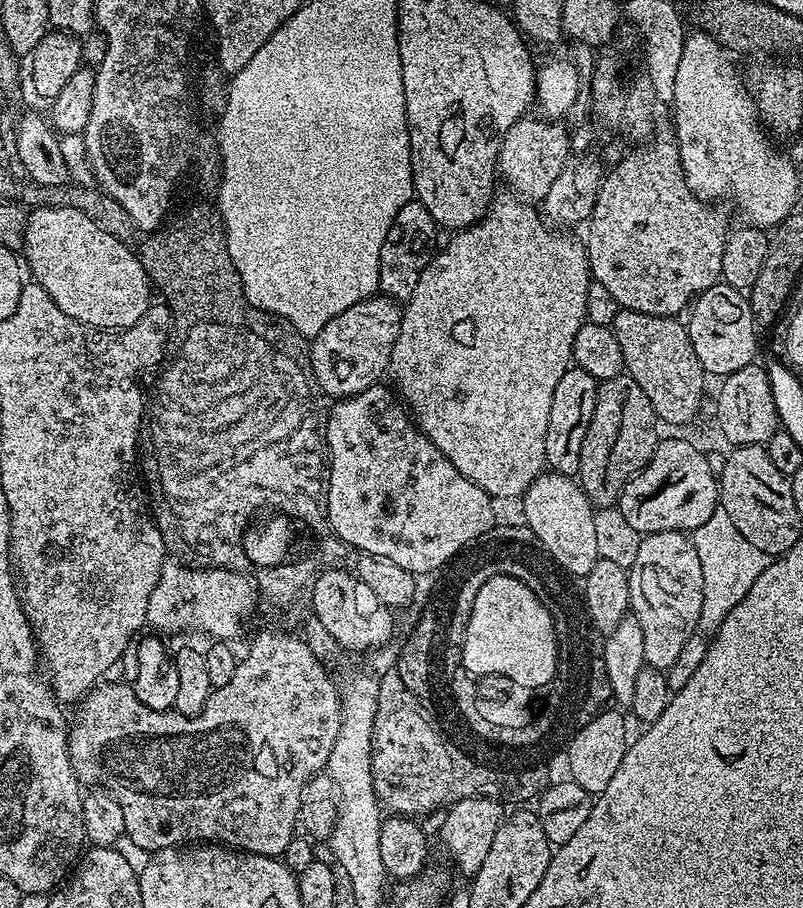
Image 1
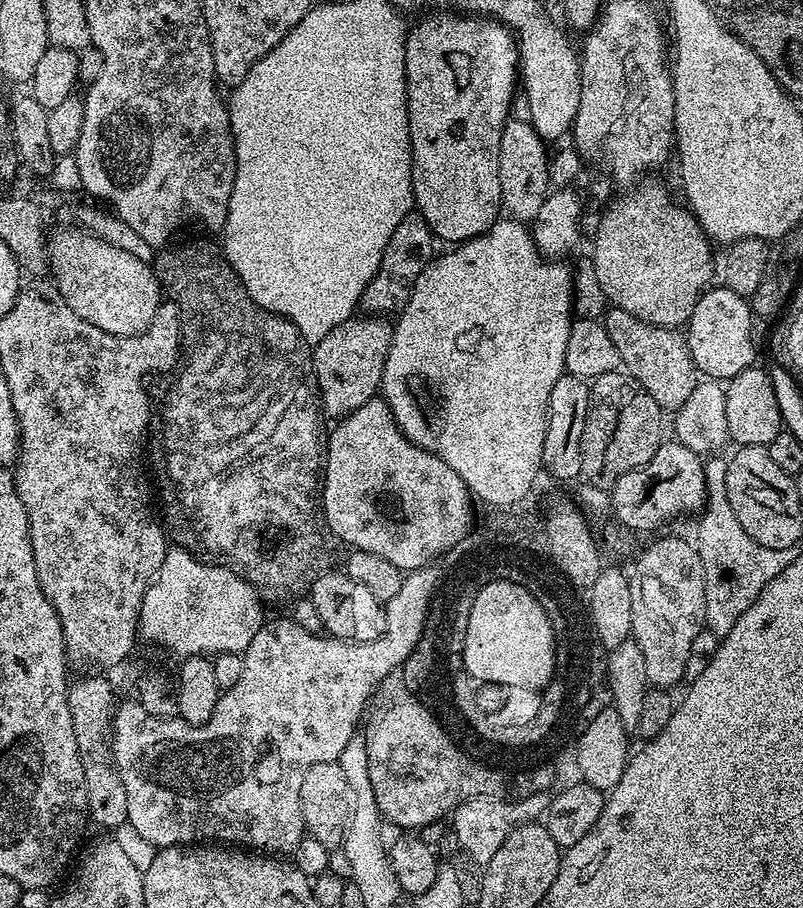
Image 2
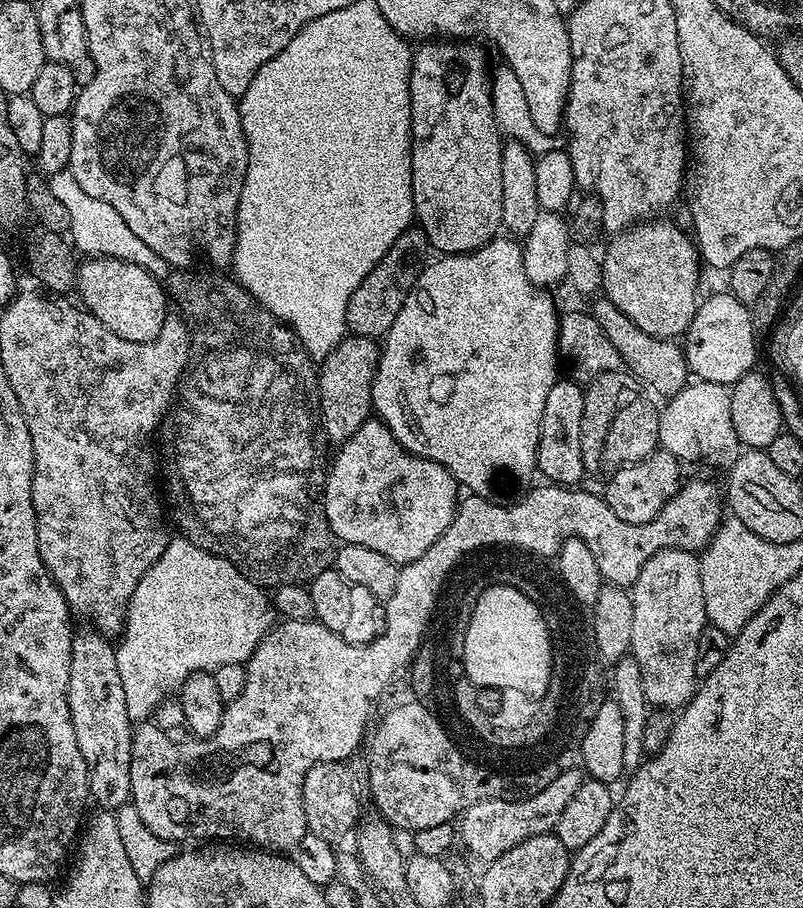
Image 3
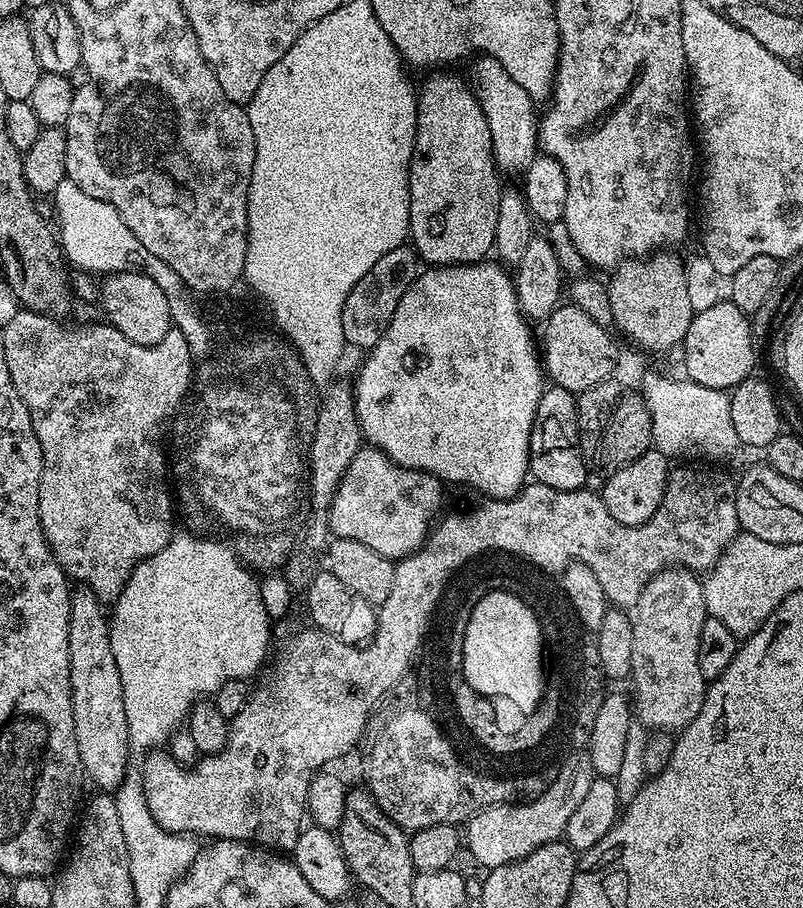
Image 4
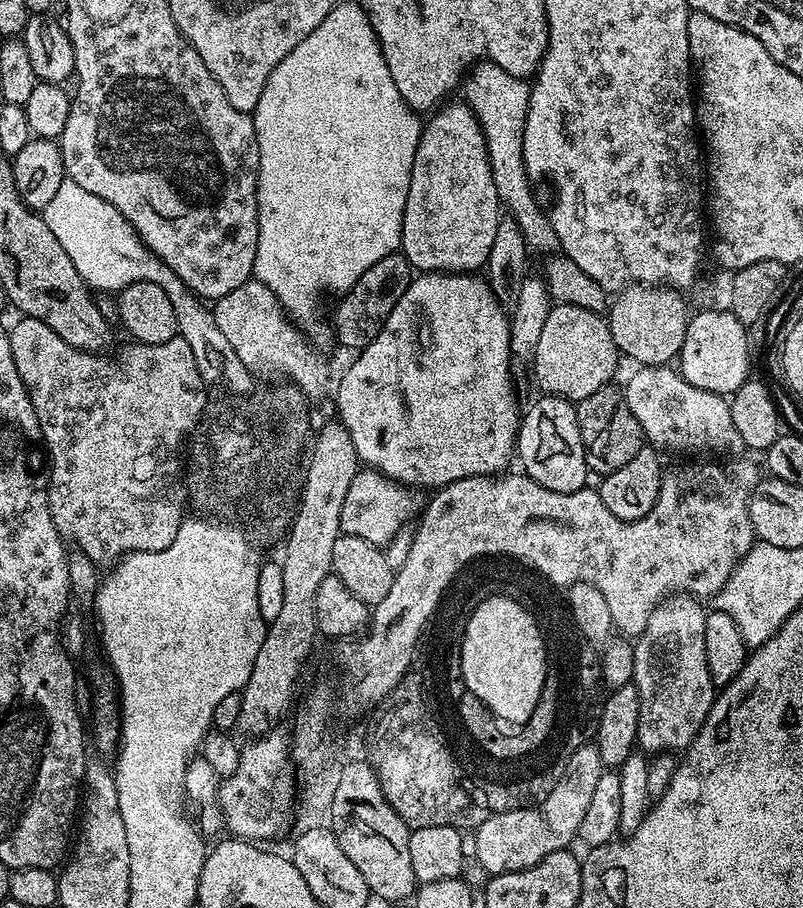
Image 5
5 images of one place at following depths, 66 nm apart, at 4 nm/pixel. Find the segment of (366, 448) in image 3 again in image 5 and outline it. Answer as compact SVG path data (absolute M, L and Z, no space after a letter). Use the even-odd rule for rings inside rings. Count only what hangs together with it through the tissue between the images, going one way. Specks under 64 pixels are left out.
M371 470L357 471L350 490L346 490L346 502L342 502L340 531L354 538L366 538L366 542L386 546L396 534L422 511L422 496L417 489L400 484L397 480Z

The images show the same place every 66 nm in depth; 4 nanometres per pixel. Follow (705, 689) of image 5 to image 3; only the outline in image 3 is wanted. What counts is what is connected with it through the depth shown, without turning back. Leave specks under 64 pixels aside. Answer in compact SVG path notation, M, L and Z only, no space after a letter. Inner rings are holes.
M681 548L658 550L630 586L634 606L633 656L642 670L642 690L656 710L680 710L698 687L698 634L708 624L702 598L700 557Z

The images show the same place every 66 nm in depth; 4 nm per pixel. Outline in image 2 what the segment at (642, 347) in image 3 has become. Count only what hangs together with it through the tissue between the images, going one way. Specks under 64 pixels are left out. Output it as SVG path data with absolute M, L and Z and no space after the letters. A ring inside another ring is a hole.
M615 306L604 313L602 323L606 334L610 334L610 342L614 342L618 349L623 371L641 384L661 410L680 409L698 383L696 363L690 354L687 335L674 328L642 322L642 318L634 318L634 314L626 314L626 310Z

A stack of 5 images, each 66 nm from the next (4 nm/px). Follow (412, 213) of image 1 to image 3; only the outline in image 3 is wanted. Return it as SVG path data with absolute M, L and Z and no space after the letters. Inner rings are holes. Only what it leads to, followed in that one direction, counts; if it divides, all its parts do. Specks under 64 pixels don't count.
M413 226L398 234L394 246L386 250L378 266L374 266L374 270L370 270L366 278L362 278L358 290L350 294L350 302L346 306L346 322L351 335L384 337L390 326L394 326L394 318L398 318L398 310L402 310L402 302L406 302L418 274L424 269L429 259L428 252L430 253L429 242L419 227Z

